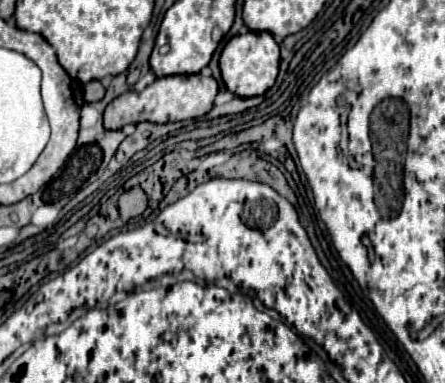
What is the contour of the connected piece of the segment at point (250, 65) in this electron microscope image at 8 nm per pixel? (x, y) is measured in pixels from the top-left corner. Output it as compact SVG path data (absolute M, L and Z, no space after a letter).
M248 31L244 35L232 37L222 53L220 53L220 73L226 89L230 93L236 93L238 97L256 97L264 95L276 81L278 75L278 63L280 63L280 47L274 41L274 37L266 31Z

